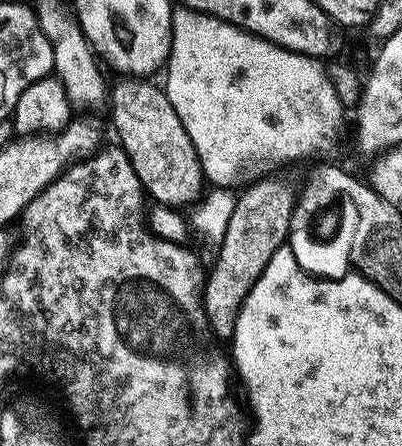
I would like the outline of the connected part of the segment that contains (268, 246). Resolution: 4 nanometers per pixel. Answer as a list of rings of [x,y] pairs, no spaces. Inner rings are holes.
[[[260,181],[249,187],[244,194],[235,198],[236,206],[233,215],[226,226],[226,233],[218,244],[220,254],[216,257],[212,269],[207,270],[206,280],[204,282],[204,315],[207,321],[207,328],[216,332],[217,338],[224,337],[230,339],[234,335],[234,327],[238,323],[238,315],[246,295],[258,283],[262,271],[266,271],[266,263],[289,240],[291,231],[291,215],[295,211],[295,205],[298,200],[297,190],[292,190],[290,186],[283,185],[280,181]]]

